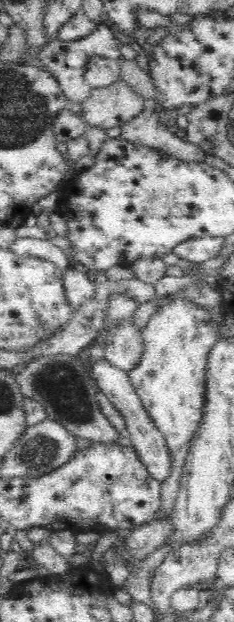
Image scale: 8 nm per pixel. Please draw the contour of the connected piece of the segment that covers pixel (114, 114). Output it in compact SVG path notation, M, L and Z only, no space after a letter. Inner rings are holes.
M124 80L108 87L93 88L82 105L81 119L86 127L110 129L130 122L144 109L144 99Z

